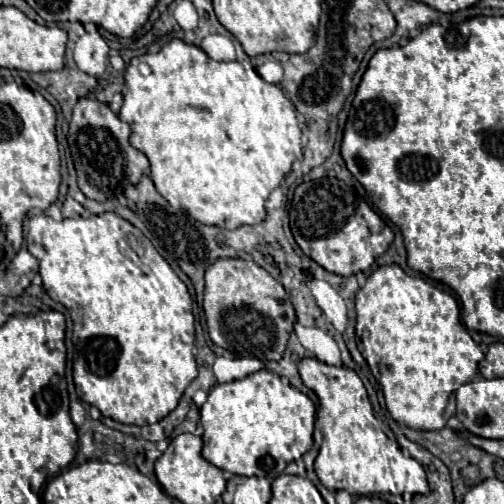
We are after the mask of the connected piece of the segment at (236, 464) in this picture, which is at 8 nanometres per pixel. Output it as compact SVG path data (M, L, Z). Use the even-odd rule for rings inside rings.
M258 370L254 374L248 374L242 380L216 384L208 394L208 400L200 408L200 422L204 428L202 456L220 470L240 474L240 476L264 476L274 480L284 472L288 462L298 460L310 450L314 414L316 408L312 400L300 390L296 390L294 386L284 384L280 376L272 374L270 370Z

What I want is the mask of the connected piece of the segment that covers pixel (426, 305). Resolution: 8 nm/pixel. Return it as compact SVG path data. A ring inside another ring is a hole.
M392 264L392 266L380 266L378 270L374 270L370 276L368 276L368 282L364 288L360 288L360 292L356 294L356 336L358 340L362 342L362 356L366 358L374 378L380 382L382 386L382 392L384 392L384 398L386 398L386 408L390 412L390 416L398 422L398 424L404 424L408 428L414 428L414 430L442 430L448 422L448 418L454 414L454 406L450 406L452 398L454 398L454 392L470 382L474 378L474 374L478 372L478 362L484 358L484 352L482 352L480 345L472 340L472 337L468 333L467 328L460 322L460 308L458 308L458 302L456 298L446 292L446 290L440 290L438 286L426 282L424 278L420 276L408 276L400 266Z

